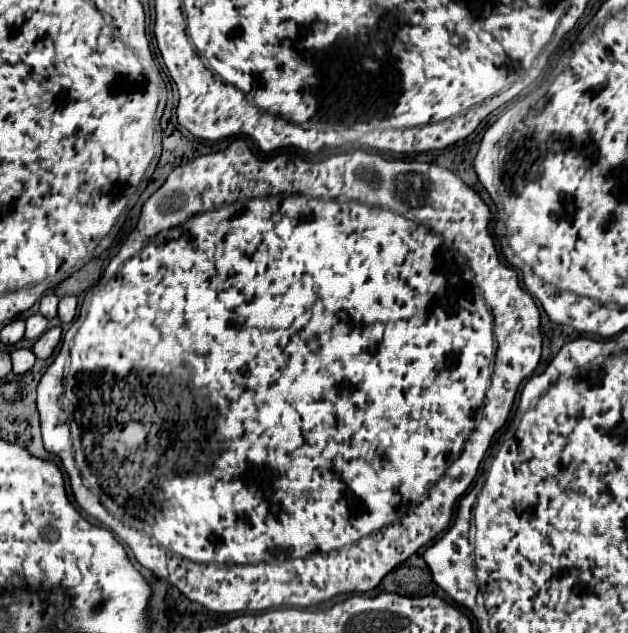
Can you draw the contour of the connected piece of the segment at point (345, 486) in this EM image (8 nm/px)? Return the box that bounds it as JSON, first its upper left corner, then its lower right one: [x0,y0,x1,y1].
[36,140,542,612]

